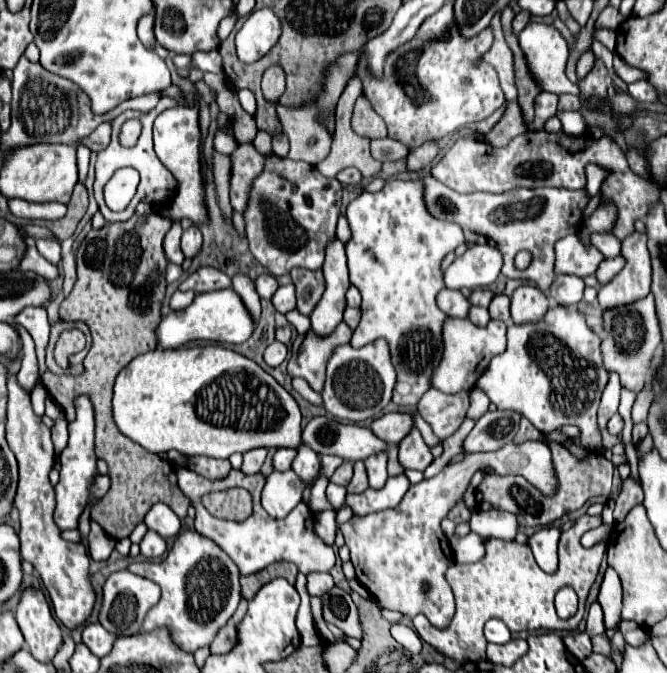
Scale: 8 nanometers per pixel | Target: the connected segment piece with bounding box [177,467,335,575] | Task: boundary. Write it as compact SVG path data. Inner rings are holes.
M177 467L177 479L179 479L181 491L191 499L191 505L197 509L195 531L201 533L203 537L215 541L233 559L233 563L239 567L241 575L257 573L275 561L291 561L305 575L311 571L331 571L331 567L335 565L333 547L319 541L319 537L315 537L315 533L313 533L313 513L307 505L297 505L293 509L293 513L289 513L285 519L279 519L279 521L271 519L267 515L267 511L261 507L261 501L259 501L259 485L265 485L265 477L261 473L243 475L241 471L231 471L229 477L225 477L223 481L207 481L205 477L199 477L197 473L193 473L191 469ZM229 487L243 487L253 495L255 509L247 521L237 523L237 521L217 519L203 507L201 497L205 493L211 493L217 489L229 489Z

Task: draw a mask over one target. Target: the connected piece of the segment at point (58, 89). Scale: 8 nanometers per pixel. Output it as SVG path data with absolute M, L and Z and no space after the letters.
M25 57L19 59L19 65L13 69L13 101L11 101L11 127L3 133L3 145L1 149L11 149L17 145L33 145L33 143L65 143L75 145L79 139L87 137L91 131L95 131L97 125L105 121L113 121L117 115L121 115L125 109L139 109L139 111L151 111L141 109L135 105L133 99L123 101L115 109L95 115L91 111L91 101L87 93L83 93L73 81L63 79L59 75L49 73L39 63L31 63Z

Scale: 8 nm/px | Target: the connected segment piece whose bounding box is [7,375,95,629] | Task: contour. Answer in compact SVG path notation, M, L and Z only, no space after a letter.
M16 375L7 381L7 441L11 451L19 461L19 487L15 497L15 507L21 515L21 555L33 563L39 573L57 619L69 629L83 623L95 605L95 591L89 583L89 557L81 543L71 543L61 539L61 531L53 521L55 493L49 483L49 471L53 469L55 453L51 443L51 429L43 425L41 417L33 413L30 394L25 392L17 382Z

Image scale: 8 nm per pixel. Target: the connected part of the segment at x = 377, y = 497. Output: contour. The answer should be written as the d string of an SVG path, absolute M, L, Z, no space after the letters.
M402 476L389 477L381 489L367 489L365 493L359 493L359 495L347 493L345 505L351 507L357 517L397 507L410 486L408 479L407 489L398 487L400 483L402 483Z

